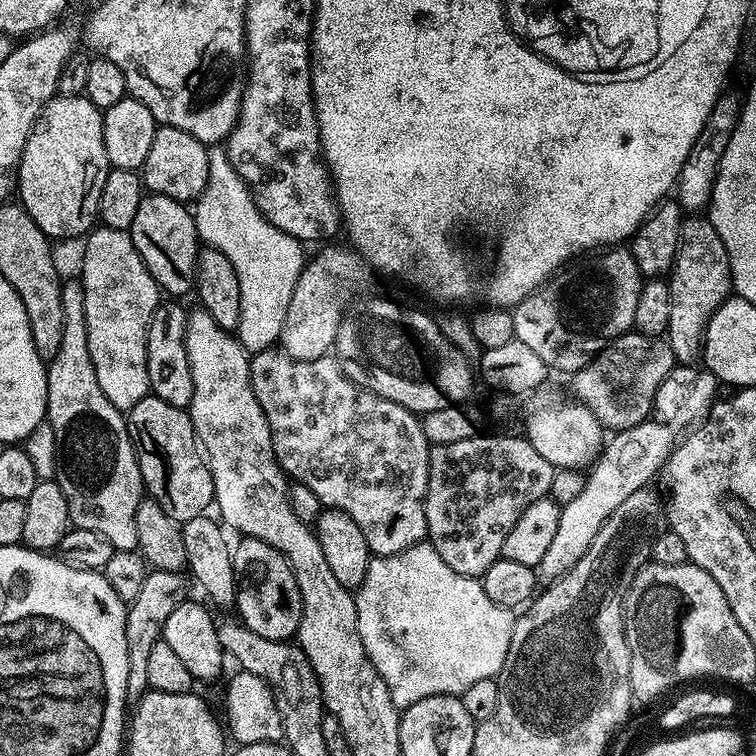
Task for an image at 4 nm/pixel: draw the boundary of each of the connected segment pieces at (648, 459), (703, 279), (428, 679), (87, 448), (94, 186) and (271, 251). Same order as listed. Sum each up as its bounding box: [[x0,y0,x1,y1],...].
[[538,370,718,578],[666,214,732,365],[354,543,517,710],[46,279,146,552],[18,95,110,241],[194,147,306,354]]

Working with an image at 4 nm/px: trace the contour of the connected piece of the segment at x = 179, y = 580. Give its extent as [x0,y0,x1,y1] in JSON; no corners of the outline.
[126,571,189,702]

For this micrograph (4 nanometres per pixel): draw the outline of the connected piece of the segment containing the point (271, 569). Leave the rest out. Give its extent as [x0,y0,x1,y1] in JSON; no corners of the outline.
[232,536,304,641]

